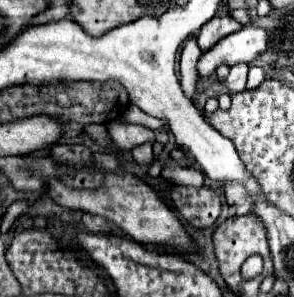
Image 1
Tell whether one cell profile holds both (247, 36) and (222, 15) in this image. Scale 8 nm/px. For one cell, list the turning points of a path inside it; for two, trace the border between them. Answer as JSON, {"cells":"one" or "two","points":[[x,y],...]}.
{"cells":"two","points":[[202,53],[209,52],[223,38],[240,30],[242,25]]}

